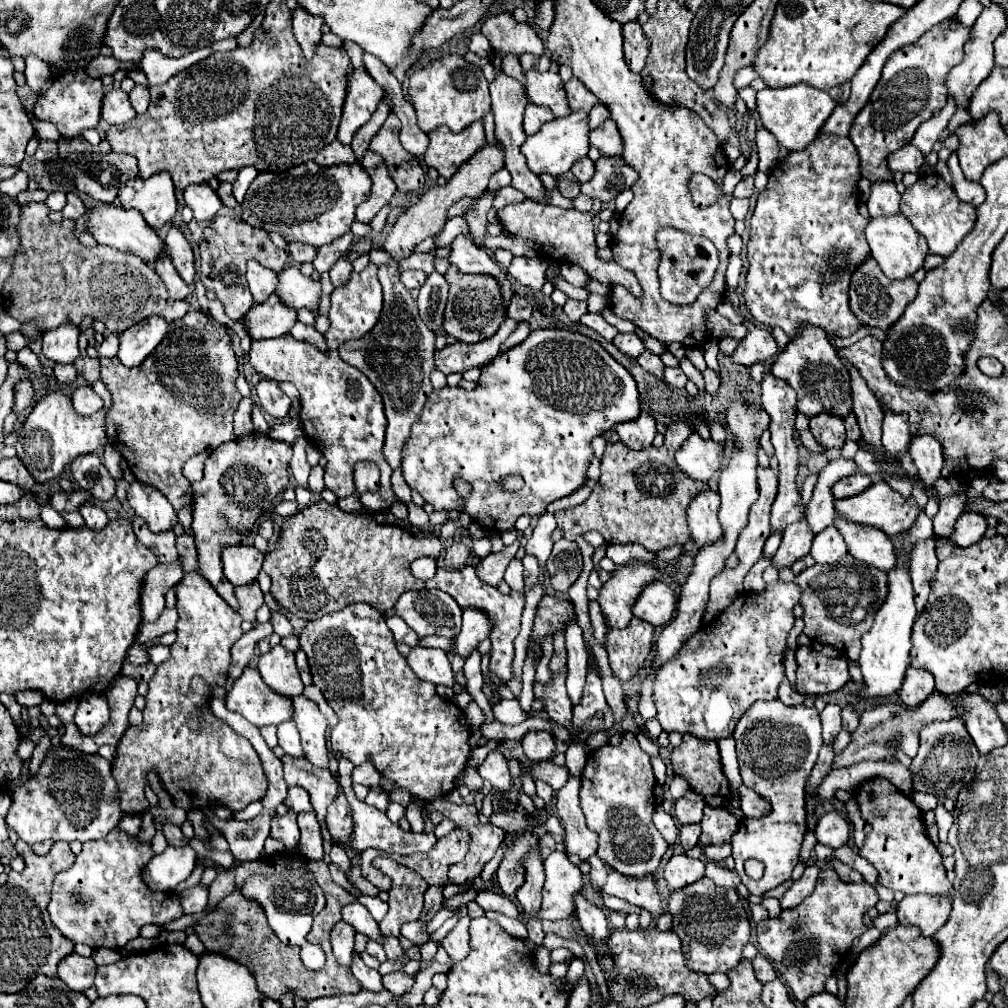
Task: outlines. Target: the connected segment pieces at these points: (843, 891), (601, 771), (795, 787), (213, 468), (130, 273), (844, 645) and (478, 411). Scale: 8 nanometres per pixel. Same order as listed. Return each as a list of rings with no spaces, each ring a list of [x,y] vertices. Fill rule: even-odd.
[[[824,868],[820,872],[820,880],[816,884],[816,890],[796,908],[790,910],[782,910],[780,916],[776,918],[766,918],[764,922],[760,922],[756,926],[758,932],[758,946],[760,950],[774,962],[778,974],[786,980],[786,984],[792,988],[794,998],[796,1000],[808,1000],[812,994],[818,994],[824,990],[826,978],[832,976],[840,962],[844,960],[844,956],[848,954],[852,942],[864,934],[866,924],[864,924],[864,912],[868,912],[868,908],[876,906],[878,902],[878,894],[872,886],[868,884],[846,884],[836,876],[834,868]]]
[[[626,732],[618,746],[606,744],[590,752],[582,772],[580,806],[586,826],[598,834],[598,856],[624,876],[644,878],[654,874],[668,850],[668,842],[652,824],[654,784],[650,756],[638,746],[632,732]]]
[[[780,700],[756,702],[740,718],[740,724],[736,724],[732,738],[736,740],[744,784],[772,804],[772,812],[768,816],[740,820],[740,826],[730,840],[732,856],[736,860],[734,870],[740,874],[742,884],[752,894],[764,894],[782,884],[784,878],[790,878],[794,866],[800,862],[798,852],[806,834],[804,786],[824,744],[820,716],[816,708],[786,706]],[[750,858],[760,860],[766,866],[760,880],[752,880],[744,872],[744,862]]]
[[[250,432],[212,450],[210,458],[206,460],[204,478],[192,484],[192,530],[200,556],[200,574],[204,574],[204,578],[234,610],[238,610],[238,600],[234,596],[234,586],[222,572],[222,548],[228,544],[242,544],[244,538],[252,532],[256,520],[264,514],[266,508],[272,506],[274,496],[286,490],[290,478],[290,458],[290,444],[280,444],[266,434]]]
[[[28,202],[22,206],[22,220],[18,224],[18,232],[22,238],[22,254],[14,258],[12,274],[4,282],[2,288],[2,306],[8,310],[10,316],[14,316],[18,322],[30,322],[38,320],[38,326],[42,330],[52,330],[64,322],[80,324],[84,316],[92,316],[94,320],[104,322],[104,326],[120,334],[132,324],[148,318],[148,316],[164,316],[164,320],[174,322],[180,320],[188,312],[186,300],[172,300],[168,296],[168,290],[156,270],[148,266],[144,260],[132,254],[118,252],[116,248],[108,248],[102,244],[96,244],[92,248],[80,244],[76,236],[74,220],[62,220],[52,222],[48,218],[48,206],[44,202]]]
[[[850,554],[840,558],[834,564],[814,564],[796,576],[796,582],[802,588],[800,604],[804,608],[804,634],[810,640],[830,644],[846,654],[850,660],[860,656],[860,636],[872,626],[876,608],[884,602],[886,596],[886,572],[872,568],[864,562],[858,562]]]
[[[534,330],[530,332],[530,336],[514,346],[512,350],[500,354],[492,364],[488,364],[488,368],[482,368],[482,376],[478,380],[478,388],[476,390],[464,390],[460,386],[444,386],[440,390],[434,390],[432,396],[428,396],[424,410],[420,414],[420,420],[412,426],[410,438],[404,444],[404,452],[402,452],[402,474],[404,480],[410,484],[412,490],[418,490],[422,494],[422,498],[434,506],[434,510],[458,510],[458,512],[466,512],[470,514],[472,520],[476,520],[478,524],[490,528],[490,530],[510,530],[514,528],[514,522],[518,520],[518,516],[522,514],[530,514],[530,516],[540,516],[546,512],[546,506],[562,496],[572,494],[578,486],[582,486],[582,482],[586,480],[586,466],[588,466],[588,448],[594,436],[602,436],[604,432],[608,432],[612,426],[620,424],[620,422],[628,422],[628,420],[636,420],[636,416],[640,416],[640,392],[636,386],[634,376],[622,366],[618,364],[596,340],[578,334],[578,332],[570,332],[570,330]],[[510,474],[518,474],[524,478],[524,488],[518,492],[508,492],[502,488],[500,480],[510,476]],[[460,476],[462,480],[466,480],[470,484],[470,492],[468,496],[458,496],[458,490],[454,486],[454,478]]]

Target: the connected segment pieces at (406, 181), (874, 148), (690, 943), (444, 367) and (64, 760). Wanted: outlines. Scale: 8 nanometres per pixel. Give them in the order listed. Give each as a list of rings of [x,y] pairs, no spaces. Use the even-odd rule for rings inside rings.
[[[390,112],[388,120],[372,138],[370,150],[384,158],[384,164],[388,166],[388,172],[394,184],[398,186],[398,190],[404,190],[404,192],[422,190],[422,186],[426,184],[424,166],[420,158],[412,156],[402,148],[398,134],[400,134],[400,120]]]
[[[948,18],[932,26],[916,42],[896,50],[890,56],[868,104],[860,110],[850,128],[850,140],[860,158],[862,178],[868,178],[870,182],[892,180],[892,172],[884,168],[884,156],[904,144],[910,144],[918,126],[932,118],[936,110],[944,108],[948,100],[948,90],[944,84],[946,74],[952,66],[960,64],[964,56],[964,44],[970,40],[970,34],[972,28],[960,24],[956,18]]]
[[[706,876],[670,894],[668,912],[672,914],[672,930],[682,940],[682,952],[692,972],[728,972],[742,960],[742,950],[750,940],[750,918],[746,908],[748,902],[738,896],[736,888],[716,886]]]
[[[504,318],[504,322],[500,324],[498,332],[492,338],[486,338],[482,342],[476,344],[464,344],[464,342],[454,342],[450,346],[446,346],[444,350],[438,350],[434,360],[436,360],[436,368],[444,374],[452,374],[452,372],[466,372],[468,368],[474,366],[486,366],[488,362],[492,362],[498,356],[498,348],[500,344],[518,328],[518,320],[512,318]]]
[[[58,744],[48,750],[38,772],[14,788],[6,824],[20,840],[34,846],[46,840],[100,840],[116,828],[120,818],[122,812],[118,808],[118,788],[112,778],[112,764],[100,754],[74,752],[72,748]]]

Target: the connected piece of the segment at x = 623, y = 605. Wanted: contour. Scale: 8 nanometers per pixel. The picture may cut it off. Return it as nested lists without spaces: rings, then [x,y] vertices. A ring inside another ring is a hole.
[[[630,562],[620,566],[614,576],[600,588],[598,604],[606,618],[606,626],[626,628],[632,618],[632,600],[640,596],[644,584],[662,578],[662,572],[652,568],[650,564]]]

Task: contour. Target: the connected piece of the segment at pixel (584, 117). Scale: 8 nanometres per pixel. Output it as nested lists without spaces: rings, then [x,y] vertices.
[[[572,112],[564,118],[554,118],[552,122],[544,124],[536,134],[528,136],[526,142],[520,146],[520,152],[526,158],[528,168],[540,176],[540,174],[554,174],[562,176],[566,174],[576,160],[588,154],[588,114],[586,112]]]

